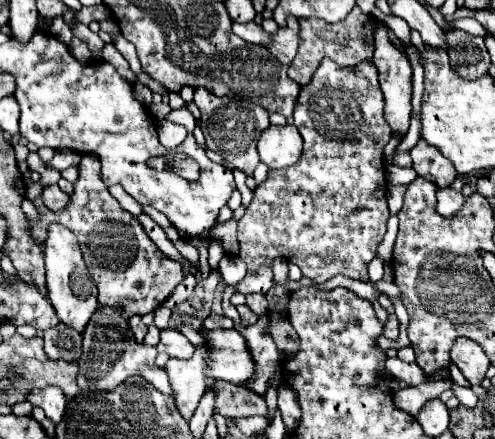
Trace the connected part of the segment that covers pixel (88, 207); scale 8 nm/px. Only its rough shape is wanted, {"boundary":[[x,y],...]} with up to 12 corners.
{"boundary":[[84,154],[60,212],[28,220],[76,234],[98,304],[154,312],[184,280]]}

